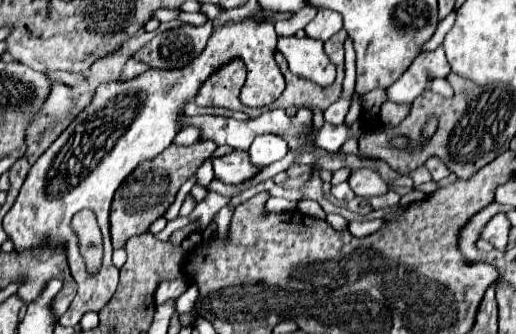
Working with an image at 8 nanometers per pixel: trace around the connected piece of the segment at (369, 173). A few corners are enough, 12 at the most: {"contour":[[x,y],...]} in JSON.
{"contour":[[371,168],[349,176],[351,190],[361,198],[381,196],[389,186]]}

